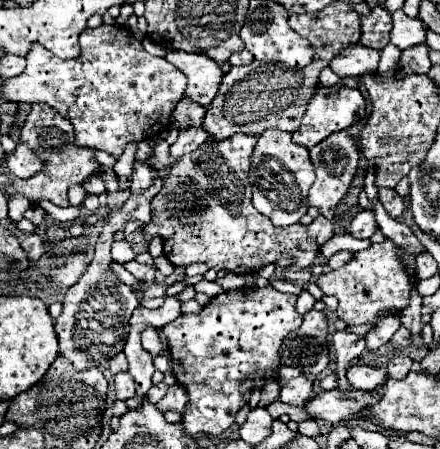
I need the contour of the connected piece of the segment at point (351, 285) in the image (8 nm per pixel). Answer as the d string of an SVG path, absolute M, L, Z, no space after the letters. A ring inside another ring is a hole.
M390 240L382 244L372 244L368 250L356 252L354 260L346 266L332 270L316 280L324 294L332 294L338 298L338 318L346 324L364 324L368 320L380 320L380 314L400 314L406 308L410 298L410 276L402 264L402 254L398 248L390 244Z

